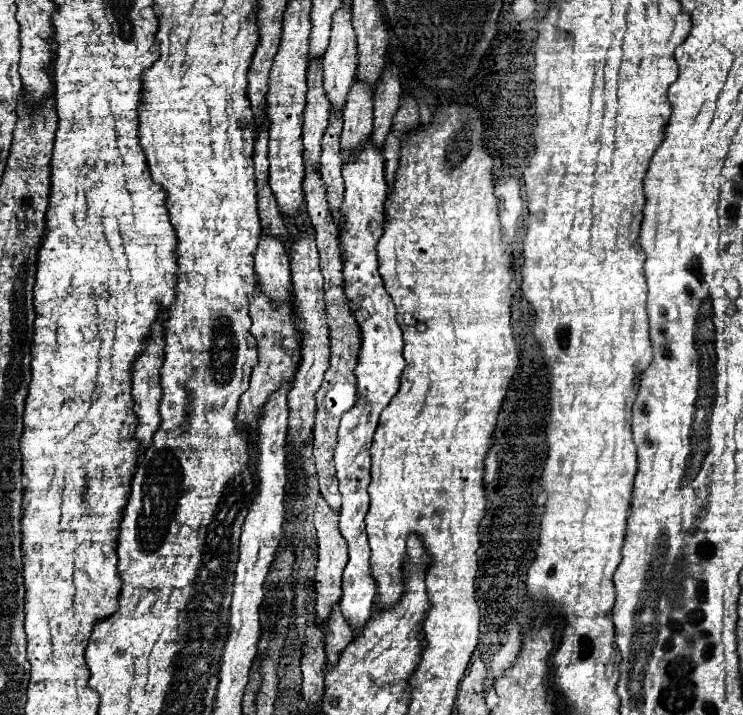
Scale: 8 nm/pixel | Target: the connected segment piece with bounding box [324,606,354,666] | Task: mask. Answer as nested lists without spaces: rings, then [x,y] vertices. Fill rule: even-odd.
[[[340,606],[332,608],[332,614],[328,616],[328,622],[324,622],[324,634],[326,634],[326,656],[328,656],[328,664],[336,664],[336,656],[340,654],[340,650],[344,650],[354,634],[352,628],[348,626],[348,622],[344,622],[344,616],[340,614]]]

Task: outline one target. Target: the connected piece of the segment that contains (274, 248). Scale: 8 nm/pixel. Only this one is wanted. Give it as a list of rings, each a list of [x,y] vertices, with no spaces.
[[[260,234],[258,248],[254,250],[256,276],[266,296],[272,300],[288,300],[292,294],[292,278],[288,266],[288,252],[280,238],[272,238],[272,234]]]

